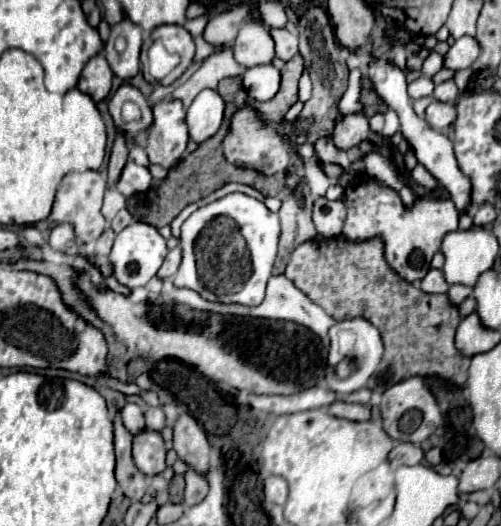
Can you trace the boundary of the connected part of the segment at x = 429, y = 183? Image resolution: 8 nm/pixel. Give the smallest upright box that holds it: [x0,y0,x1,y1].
[412,164,436,188]

